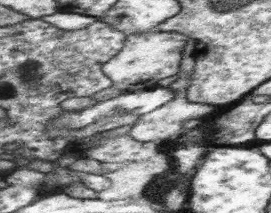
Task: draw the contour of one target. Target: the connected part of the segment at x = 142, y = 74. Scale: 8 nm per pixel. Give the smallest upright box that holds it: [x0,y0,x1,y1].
[104,30,187,90]

